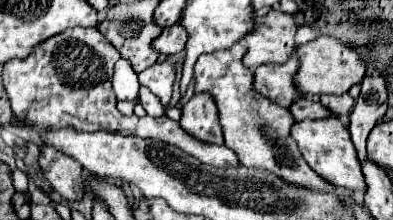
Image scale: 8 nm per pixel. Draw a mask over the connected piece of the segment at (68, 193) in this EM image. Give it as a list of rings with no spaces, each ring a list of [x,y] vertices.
[[[41,146],[41,156],[39,156],[39,166],[47,182],[55,192],[59,192],[65,200],[75,202],[81,200],[85,192],[83,184],[83,168],[79,162],[75,162],[71,156],[55,150],[53,146]]]

